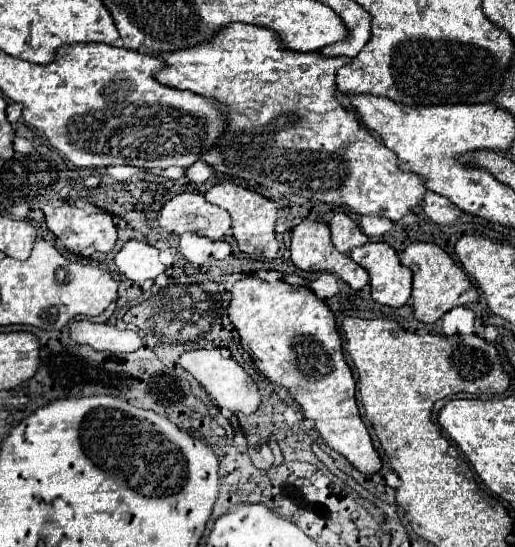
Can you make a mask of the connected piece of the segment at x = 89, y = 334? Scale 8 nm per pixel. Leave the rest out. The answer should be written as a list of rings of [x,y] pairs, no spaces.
[[[79,320],[69,326],[69,338],[77,344],[87,344],[93,350],[133,352],[141,346],[141,336],[135,330],[117,330],[115,326]]]

